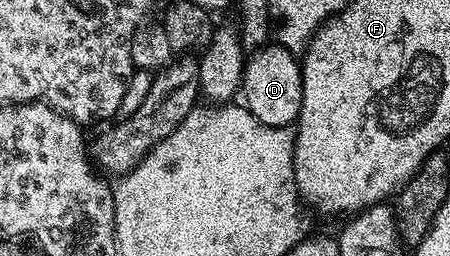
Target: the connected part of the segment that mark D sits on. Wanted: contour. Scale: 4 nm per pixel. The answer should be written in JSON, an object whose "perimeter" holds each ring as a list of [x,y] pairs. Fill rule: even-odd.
{"perimeter":[[[267,43],[249,54],[240,90],[244,104],[260,123],[268,127],[290,127],[302,110],[302,67],[299,58],[277,43]]]}

